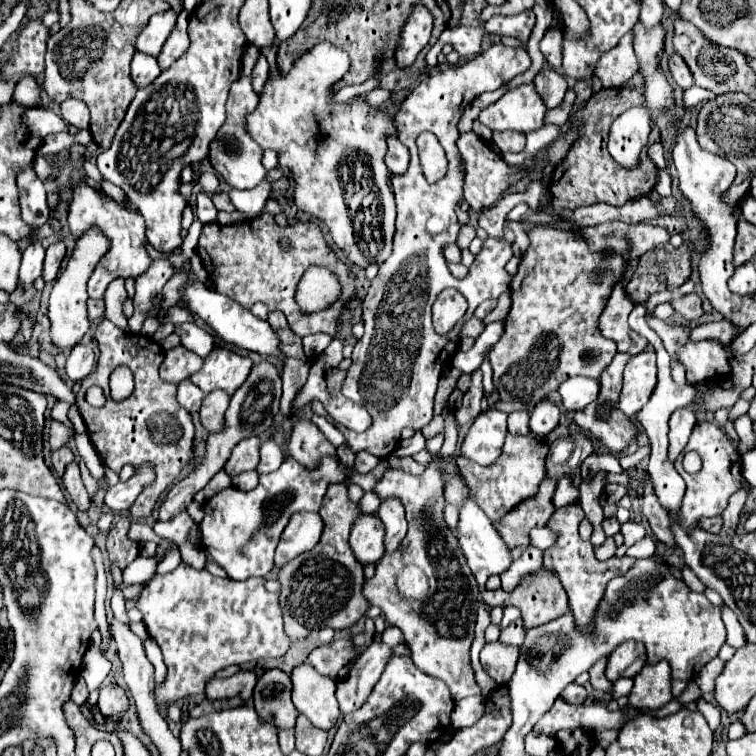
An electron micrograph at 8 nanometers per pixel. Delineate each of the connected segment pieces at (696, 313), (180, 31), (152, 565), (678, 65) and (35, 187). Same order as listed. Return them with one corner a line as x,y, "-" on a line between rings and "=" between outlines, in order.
690,293
690,295
684,295
676,301
672,301
672,307
676,309
676,313
680,313
684,319
688,321
694,321
702,315
701,300
695,293
=
182,11
178,15
178,23
174,27
174,31
170,33
170,39
166,39
164,43
164,49
162,53
158,55
158,65
162,71
166,71
178,57
182,57
188,49
188,33
186,33
186,27
188,27
188,17
190,13
188,11
=
140,555
134,563
128,565
124,571
124,581
126,583
147,583
152,579
157,567
156,557
144,557
=
672,53
672,55
670,55
668,67
670,67
670,75
672,75
674,83
676,83
680,89
688,89
688,87
692,85
692,75
690,75
690,69
686,67
684,59
682,59
678,53
=
28,167
18,175
18,187
22,219
34,227
42,227
44,223
48,223
50,209
46,203
46,189
42,181
36,177
34,169

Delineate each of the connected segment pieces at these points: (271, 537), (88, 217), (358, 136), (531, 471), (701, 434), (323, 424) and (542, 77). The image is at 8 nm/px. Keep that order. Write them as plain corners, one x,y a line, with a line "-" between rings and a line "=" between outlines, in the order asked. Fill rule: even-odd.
286,455
286,459
282,461
282,465
278,467
278,471
266,473
260,477
260,485
252,491
240,491
236,487
226,487
222,491
218,491
210,501
204,503
204,521
200,523
200,531
202,531
202,549
210,555
212,561
216,561
230,579
236,581
244,581
248,577
264,577
272,571
274,567
274,551
278,545
278,539
288,523
288,519
298,513
298,511
318,511
322,505
322,499
328,491
328,487
332,483
344,483
348,479
348,471
350,467
340,461
336,455
326,455
320,459
318,463
320,467
302,467
292,455
=
82,185
82,187
76,187
76,191
74,191
74,199
68,209
68,227
70,227
72,236
78,240
82,237
82,233
92,225
98,225
112,241
110,251
100,259
88,281
90,299
100,299
112,279
116,279
116,277
134,277
136,279
150,267
152,259
148,257
148,253
144,249
146,227
144,227
142,215
130,213
122,203
110,199
108,195
104,195
100,191
94,191
88,185
=
322,41
322,43
314,45
312,49
308,49
308,51
306,51
306,53
304,53
296,63
294,63
294,67
292,67
286,75
278,73
278,75
274,75
274,77
268,77
268,81
266,81
262,93
260,93
260,103
258,103
256,111
254,111
252,115
248,115
248,119
246,119
246,127
248,127
250,135
254,137
254,141
256,141
262,149
274,149
274,151
278,153
278,165
280,165
280,167
290,167
290,171
292,171
292,175
294,175
294,181
296,181
294,203
298,205
298,209
300,209
300,211
306,211
308,215
312,215
312,217
316,217
316,219
320,219
320,221
328,227
330,237
332,237
332,241
336,243
336,247
338,247
340,251
344,251
344,255
346,255
346,257
348,257
356,267
366,269
366,267
372,265
372,263
376,263
376,265
384,263
384,261
390,257
390,253
392,253
392,237
394,237
396,205
394,205
394,193
390,191
390,185
388,185
388,181
390,181
390,173
388,173
388,169
386,169
386,165
384,165
384,155
386,155
386,151
388,151
386,139
388,139
388,137
398,137
398,127
396,127
394,117
390,117
386,111
380,111
378,107
368,105
364,99
350,99
350,101
344,101
344,103
336,103
336,101
334,101
332,85
338,83
338,81
346,75
348,69
350,69
350,57
348,57
346,53
342,53
342,49
334,47
330,41
-
364,151
366,151
366,155
372,155
372,157
368,157
368,161
366,161
366,167
370,169
370,175
372,175
372,181
370,181
370,183
344,185
342,179
340,179
340,173
338,173
340,159
346,159
346,157
352,157
352,155
360,155
362,159
366,159
366,155
362,155
=
508,433
502,455
496,459
496,463
482,467
462,455
456,457
456,463
468,483
470,499
490,517
490,521
498,523
514,507
518,507
522,501
538,493
540,483
546,479
546,457
548,457
546,441
540,441
534,435
518,437
=
698,423
698,427
694,427
688,445
682,449
682,453
676,459
676,469
682,475
682,479
686,481
686,493
684,493
684,499
678,509
678,523
684,527
684,531
692,531
694,527
698,527
702,517
722,515
722,511
728,505
730,495
736,493
742,483
740,455
736,451
736,447
730,443
730,439
724,435
724,431
712,423
-
692,449
700,453
702,463
704,463
698,475
688,475
682,469
682,457
684,457
684,453
688,453
=
314,415
314,417
312,417
312,423
316,423
316,425
320,427
320,431
326,435
326,439
330,439
336,447
344,443
344,435
342,435
328,419
324,419
324,417
320,417
320,415
=
550,67
540,69
538,75
536,75
536,79
534,79
534,83
536,83
538,95
544,99
544,103
546,103
548,109
558,107
562,103
562,99
564,99
566,89
568,89
566,77
560,71
550,69

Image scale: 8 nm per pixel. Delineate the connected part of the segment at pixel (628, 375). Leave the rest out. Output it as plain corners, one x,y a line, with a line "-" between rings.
638,353
624,369
624,387
620,393
620,409
624,415
634,417
640,411
656,387
656,355

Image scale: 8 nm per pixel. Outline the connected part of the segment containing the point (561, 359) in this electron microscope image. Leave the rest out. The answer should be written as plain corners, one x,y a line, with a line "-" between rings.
532,225
526,231
530,245
522,255
518,273
510,283
512,307
504,323
500,341
490,351
490,363
494,369
494,387
502,401
522,401
536,405
558,385
576,375
598,379
606,365
616,355
616,343
604,339
598,331
598,315
614,289
614,283
622,279
626,261
620,253
592,251
586,239
574,229
562,229
556,225

